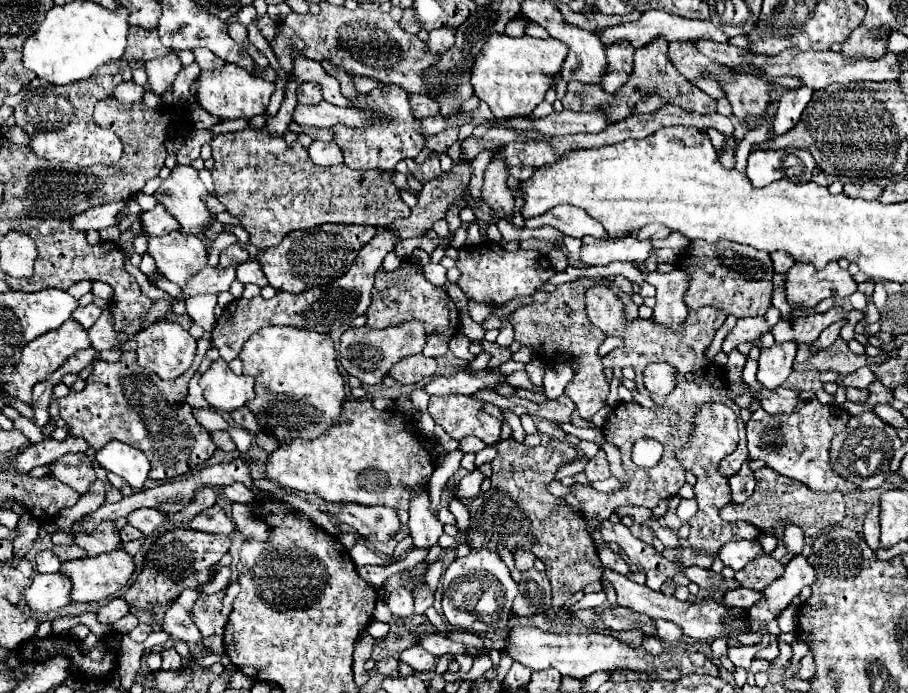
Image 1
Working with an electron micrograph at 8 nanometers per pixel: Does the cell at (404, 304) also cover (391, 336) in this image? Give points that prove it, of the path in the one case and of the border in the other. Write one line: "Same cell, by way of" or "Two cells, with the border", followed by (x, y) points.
Two cells, with the border (366, 325), (366, 327), (372, 329), (383, 329), (401, 322), (418, 320), (424, 324), (426, 336), (422, 353)

